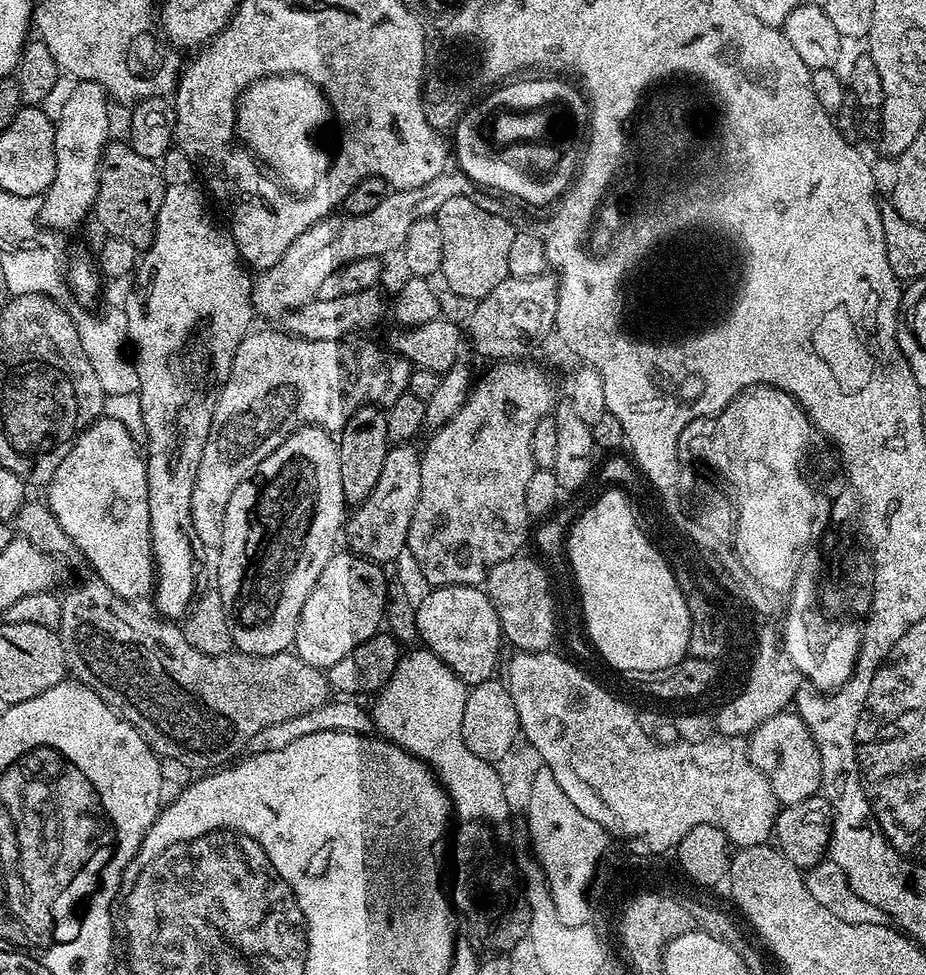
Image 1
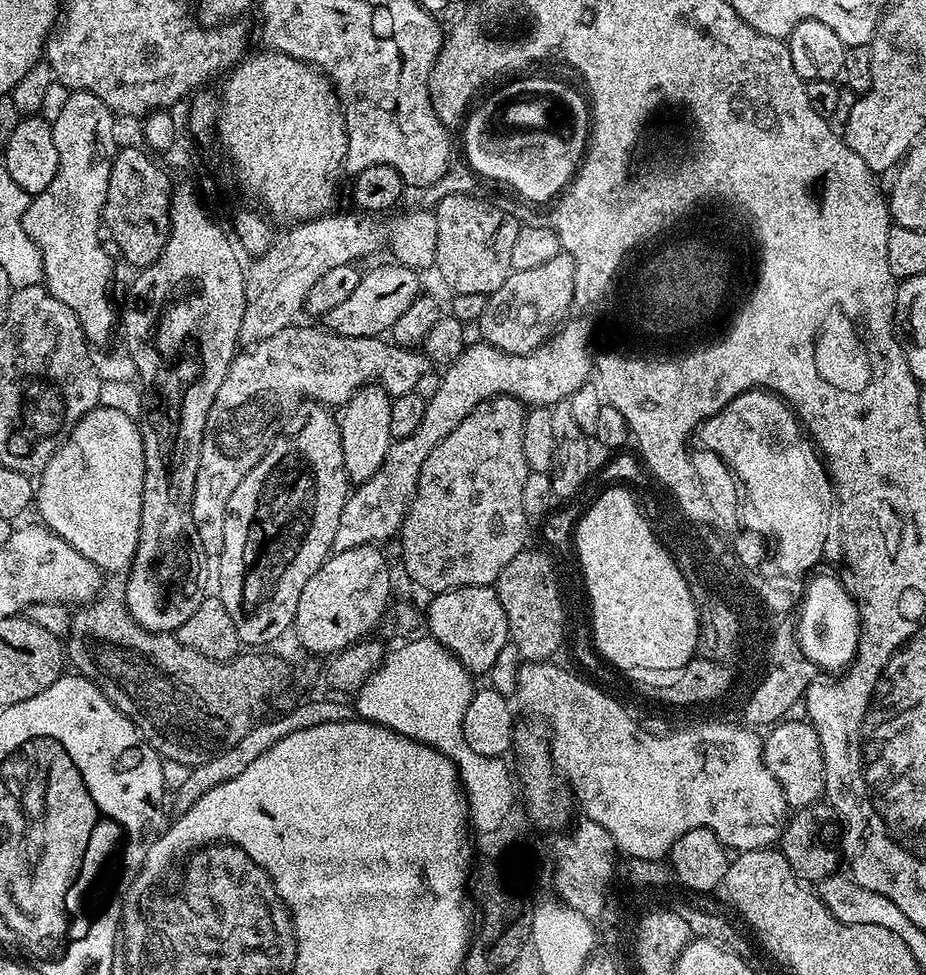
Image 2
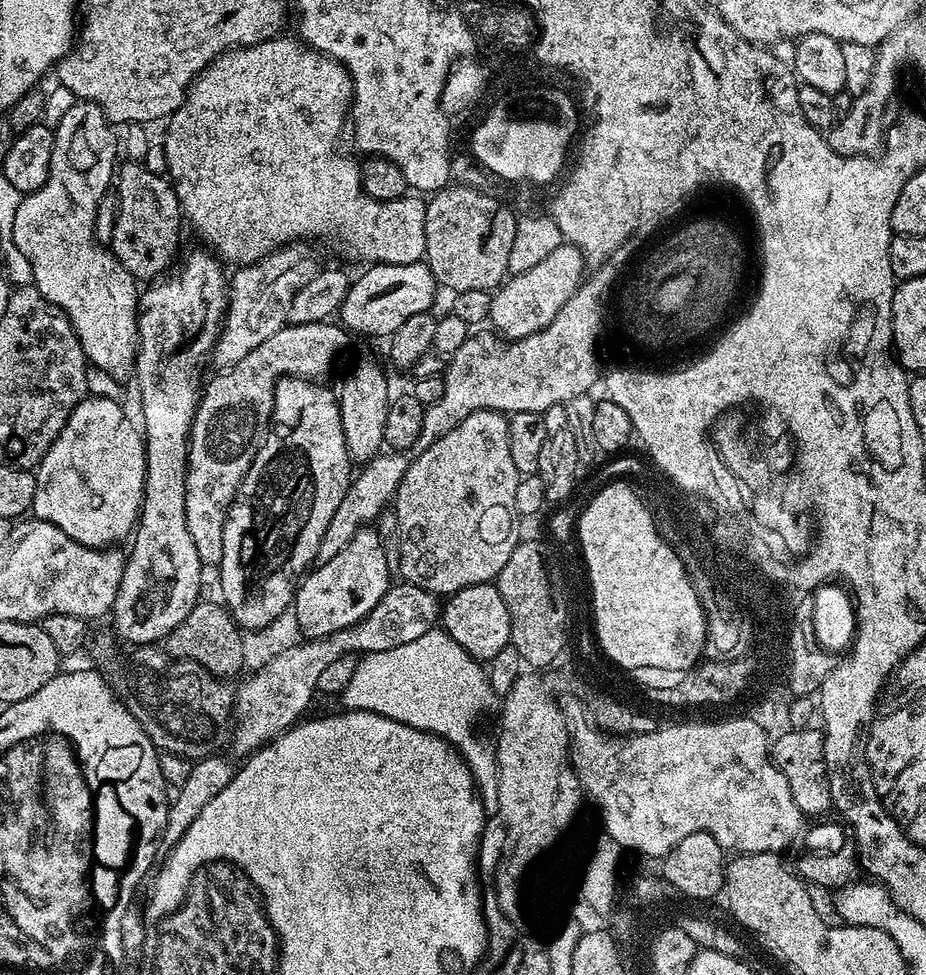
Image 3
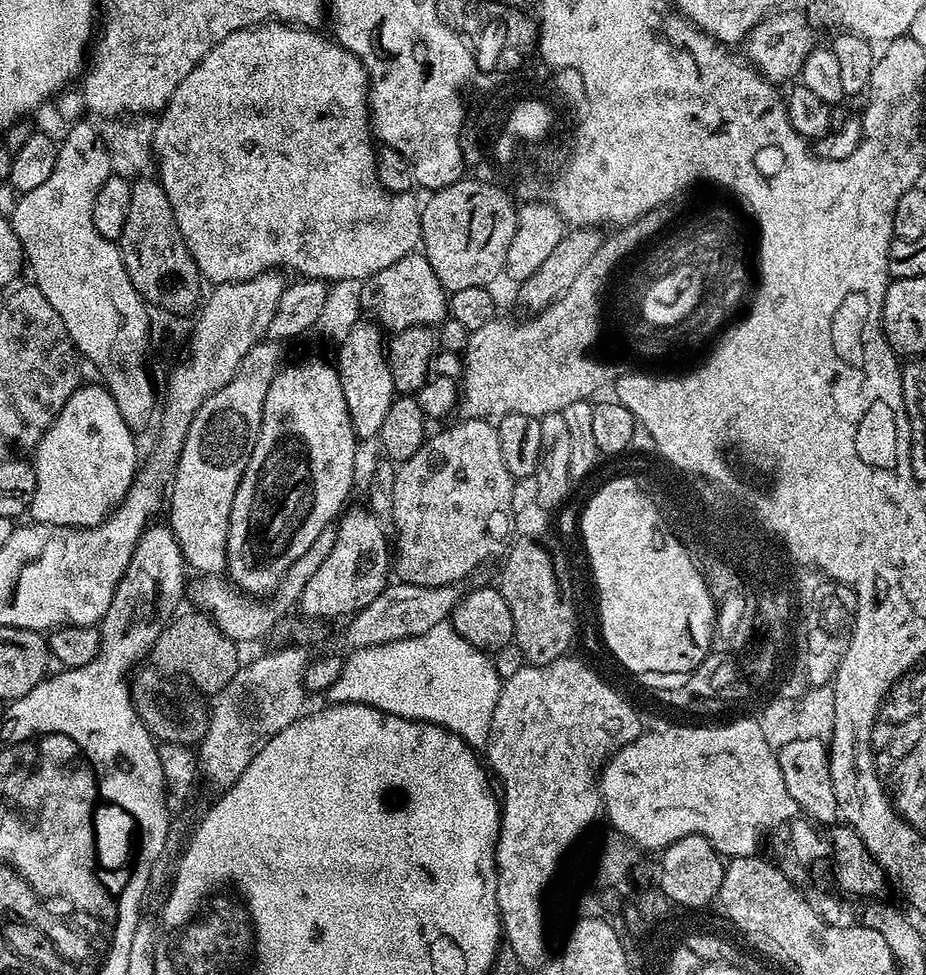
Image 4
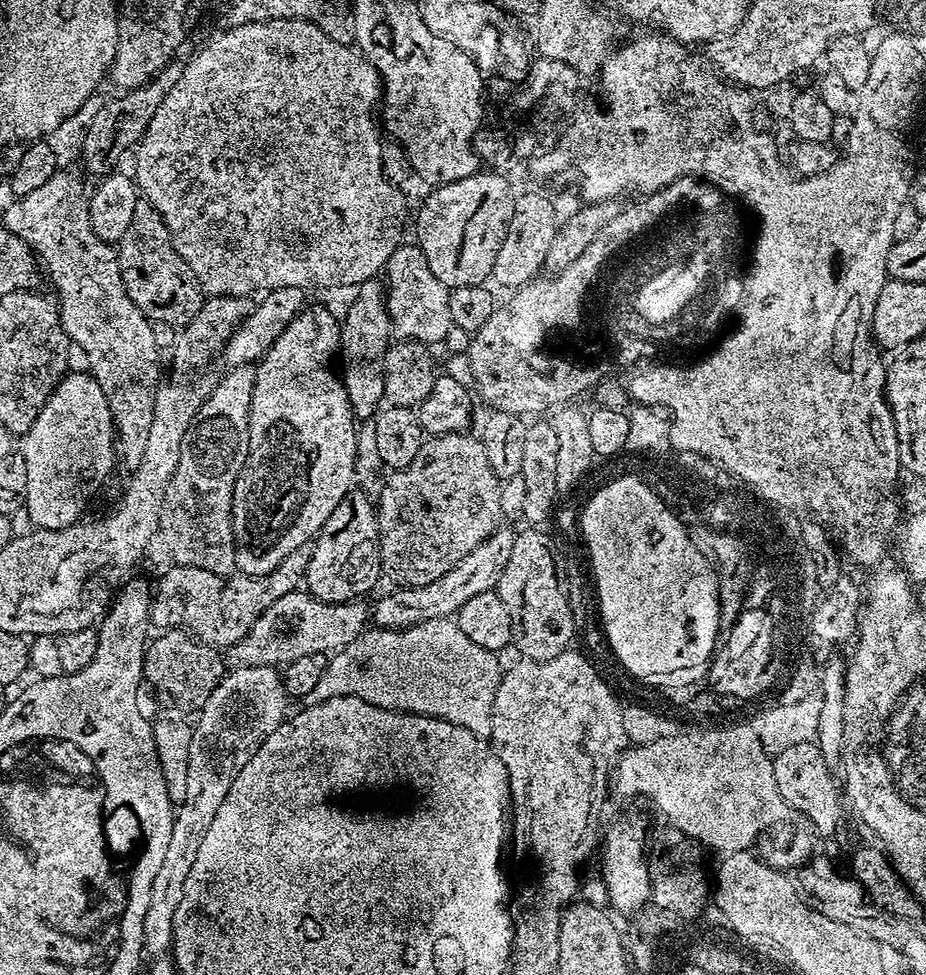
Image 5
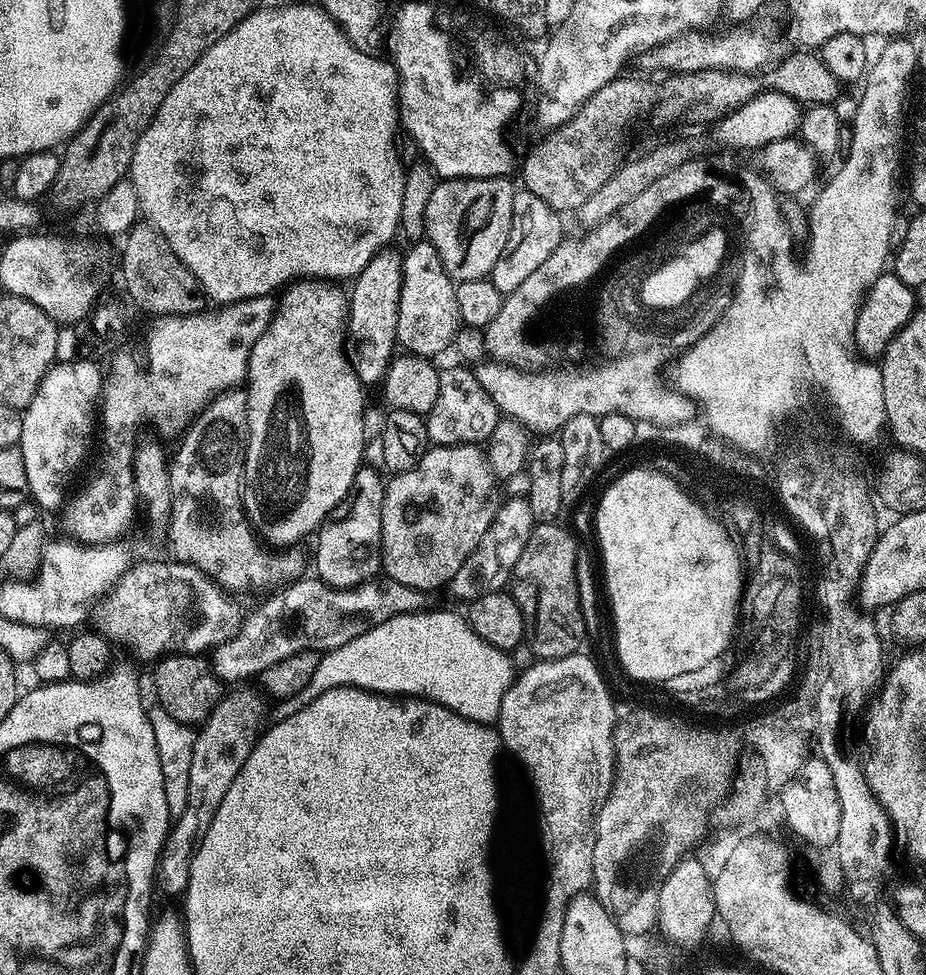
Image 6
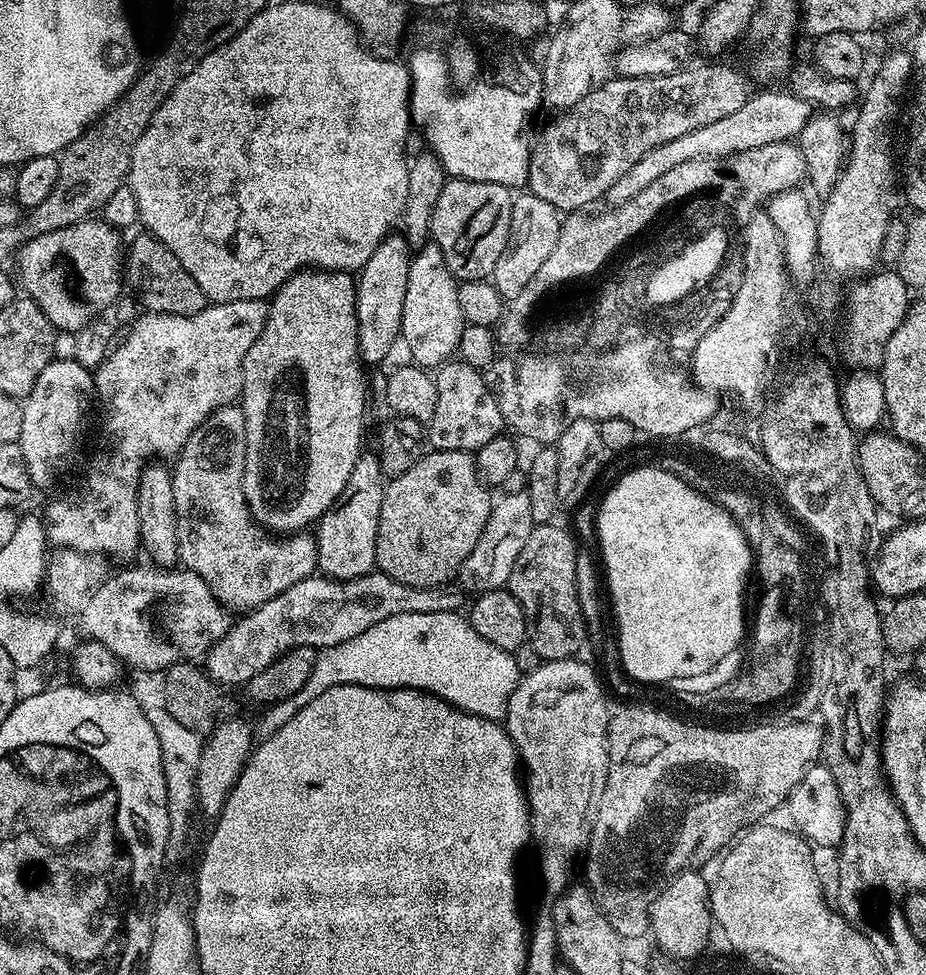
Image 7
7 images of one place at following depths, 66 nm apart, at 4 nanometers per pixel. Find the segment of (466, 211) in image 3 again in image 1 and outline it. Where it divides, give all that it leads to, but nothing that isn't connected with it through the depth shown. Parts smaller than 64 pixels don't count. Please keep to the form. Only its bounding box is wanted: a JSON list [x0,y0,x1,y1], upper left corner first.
[438,196,517,301]

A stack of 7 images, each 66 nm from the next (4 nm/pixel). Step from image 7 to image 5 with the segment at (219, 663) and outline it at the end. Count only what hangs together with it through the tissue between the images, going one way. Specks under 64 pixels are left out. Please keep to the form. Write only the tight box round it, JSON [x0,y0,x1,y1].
[230,590,370,667]

